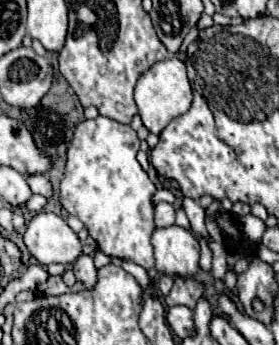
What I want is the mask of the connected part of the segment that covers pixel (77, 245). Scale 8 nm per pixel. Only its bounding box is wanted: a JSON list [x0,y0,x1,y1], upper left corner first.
[23,213,81,265]

